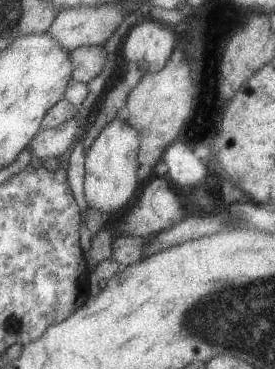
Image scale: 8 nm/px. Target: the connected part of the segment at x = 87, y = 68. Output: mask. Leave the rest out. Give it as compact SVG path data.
M104 45L78 47L68 51L72 66L71 78L86 85L88 80L92 80L104 68L106 56Z

